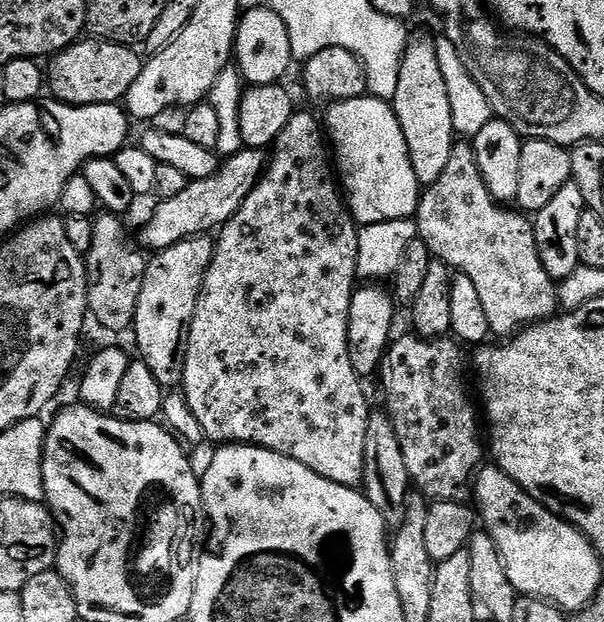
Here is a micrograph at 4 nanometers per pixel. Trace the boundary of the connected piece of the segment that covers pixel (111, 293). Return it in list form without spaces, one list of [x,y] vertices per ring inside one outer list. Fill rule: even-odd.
[[[97,214],[92,224],[94,241],[90,241],[86,256],[88,309],[91,318],[96,318],[108,331],[127,332],[131,328],[138,309],[138,293],[142,293],[142,281],[148,268],[145,252],[128,240],[124,222],[119,215]]]

